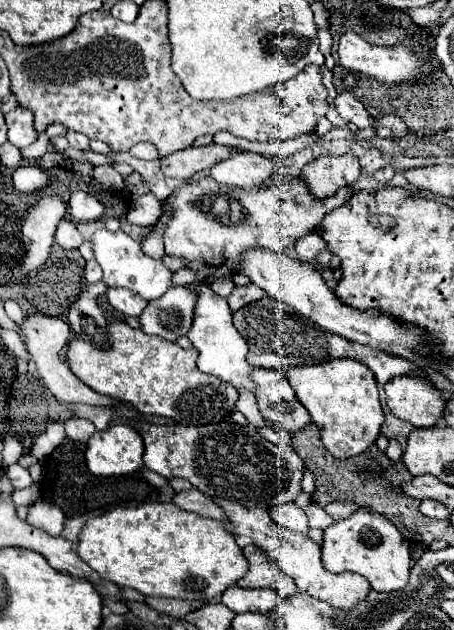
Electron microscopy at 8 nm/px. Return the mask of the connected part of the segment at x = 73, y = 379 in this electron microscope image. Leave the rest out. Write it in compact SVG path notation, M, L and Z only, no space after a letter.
M33 314L25 320L25 324L20 327L20 331L27 336L27 350L33 354L35 364L37 364L37 372L43 378L45 386L49 388L49 392L63 404L89 404L89 406L103 406L103 408L113 408L119 402L97 394L95 390L91 390L89 386L85 386L73 372L71 368L63 366L65 362L59 358L59 350L67 344L69 336L71 336L71 328L61 320L61 318L49 318L43 314Z

